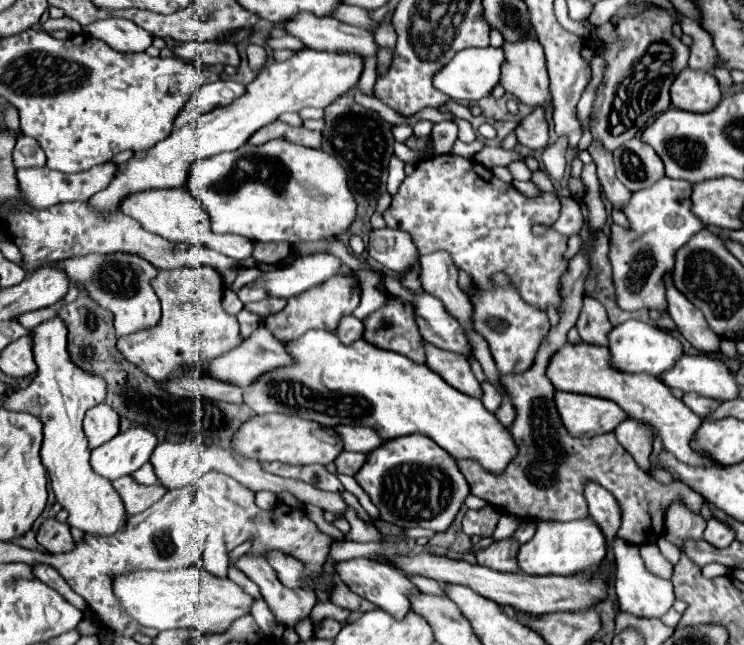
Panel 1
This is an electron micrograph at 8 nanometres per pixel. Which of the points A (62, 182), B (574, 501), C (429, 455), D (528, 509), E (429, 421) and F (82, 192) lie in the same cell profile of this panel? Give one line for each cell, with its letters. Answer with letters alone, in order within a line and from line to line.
A F
B D
C
E

